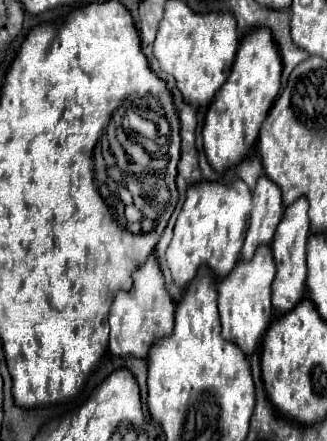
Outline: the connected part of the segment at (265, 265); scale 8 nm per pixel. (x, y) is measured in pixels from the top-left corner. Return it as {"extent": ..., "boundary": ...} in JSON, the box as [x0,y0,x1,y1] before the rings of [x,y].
{"extent":[218,245,276,355],"boundary":[[[270,245],[258,247],[252,261],[238,261],[236,267],[218,283],[218,311],[222,321],[222,339],[236,343],[246,355],[250,355],[272,319],[272,281],[276,277],[276,265]]]}

